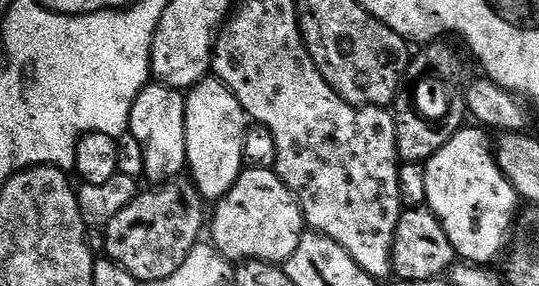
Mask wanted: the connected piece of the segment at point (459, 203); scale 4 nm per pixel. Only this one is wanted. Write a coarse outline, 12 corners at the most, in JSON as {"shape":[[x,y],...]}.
{"shape":[[484,128],[424,162],[424,204],[458,258],[485,267],[519,198]]}

